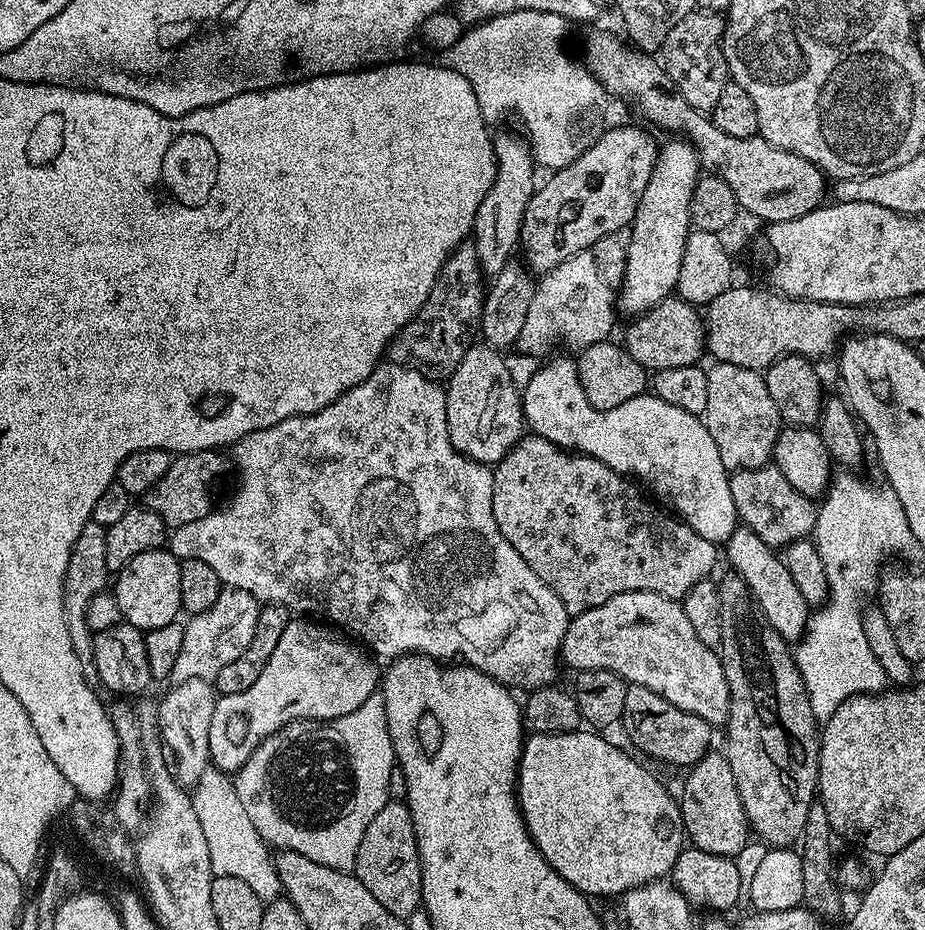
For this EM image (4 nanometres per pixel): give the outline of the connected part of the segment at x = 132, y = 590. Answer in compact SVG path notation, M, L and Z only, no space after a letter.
M155 548L146 550L146 554L138 554L138 558L130 558L114 580L114 595L118 598L121 617L144 632L173 623L179 617L176 615L182 612L179 577L180 561L171 550Z

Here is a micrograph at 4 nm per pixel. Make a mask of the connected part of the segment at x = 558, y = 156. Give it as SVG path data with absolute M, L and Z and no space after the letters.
M518 10L514 13L502 14L498 17L491 17L489 20L482 21L480 24L469 27L464 35L460 37L452 48L447 49L446 60L447 67L452 68L458 74L462 74L462 78L466 78L470 82L470 90L474 90L474 98L478 98L478 106L482 110L484 119L489 122L495 120L504 120L507 116L512 116L516 112L516 116L520 120L524 120L523 135L526 137L531 149L532 159L541 169L555 170L558 168L565 168L570 166L570 162L574 162L577 156L582 151L582 143L576 137L576 123L583 118L584 112L588 112L600 99L605 99L606 93L603 86L594 78L594 74L589 70L588 65L581 62L579 59L571 60L570 57L564 53L564 35L567 34L570 28L569 21L564 20L558 14L550 14L546 12L539 12L538 10Z

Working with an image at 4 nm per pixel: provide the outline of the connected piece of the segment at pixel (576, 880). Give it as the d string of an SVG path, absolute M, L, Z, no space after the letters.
M577 730L562 734L538 732L529 735L525 739L524 747L520 750L520 766L516 774L516 798L524 824L528 827L529 834L532 835L536 849L542 854L542 858L546 858L546 862L550 862L550 866L554 866L554 870L558 870L558 874L562 874L562 878L566 878L566 882L570 882L570 886L574 886L589 898L616 895L619 897L643 884L665 879L671 873L674 862L686 844L684 823L677 797L673 793L672 796L668 793L667 786L650 769L643 768L636 760L631 760L622 749L615 748L604 736L607 735L596 730Z

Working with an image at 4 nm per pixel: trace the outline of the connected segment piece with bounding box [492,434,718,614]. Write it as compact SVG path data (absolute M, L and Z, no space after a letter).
M528 434L495 465L492 477L498 530L526 558L526 566L558 594L570 614L602 606L602 602L610 602L614 594L623 592L657 592L680 602L694 582L713 575L717 545L657 506L627 475L615 472L606 462L598 462L598 458L573 454L546 438Z

